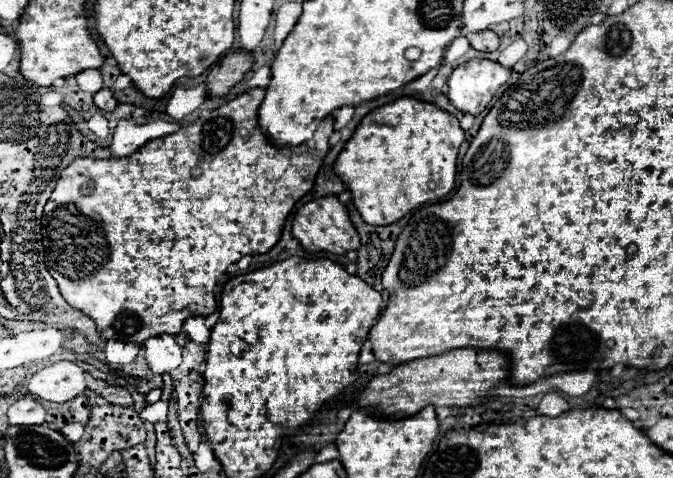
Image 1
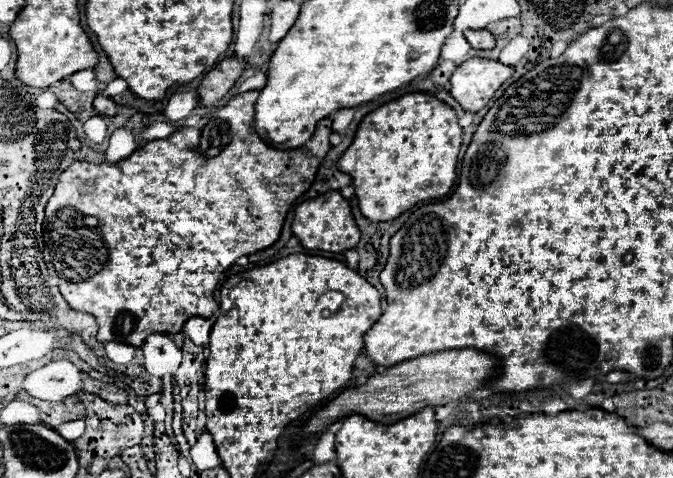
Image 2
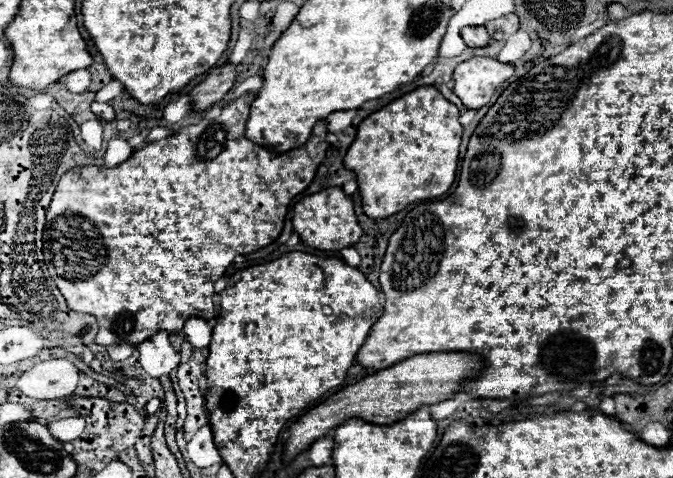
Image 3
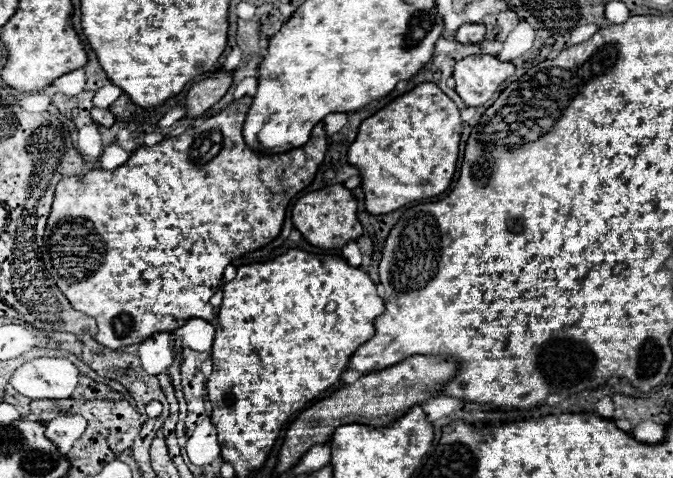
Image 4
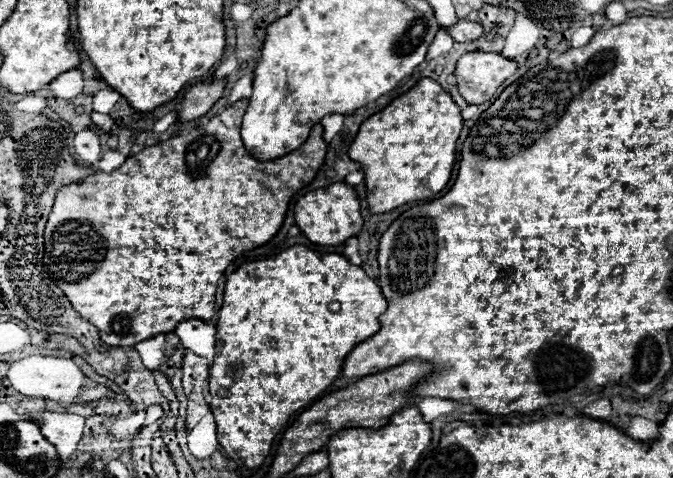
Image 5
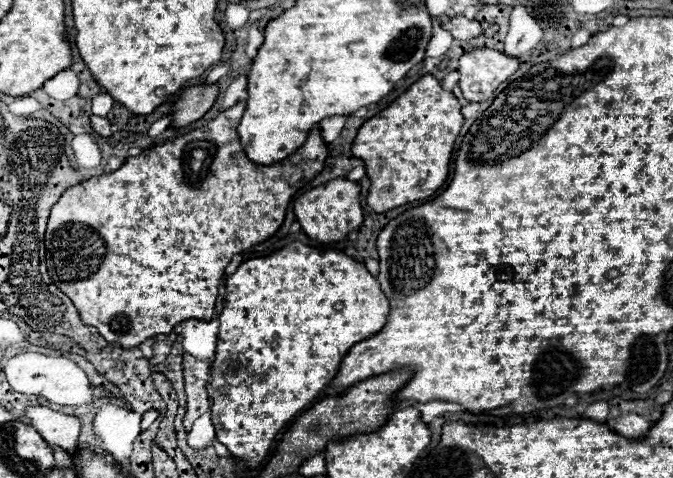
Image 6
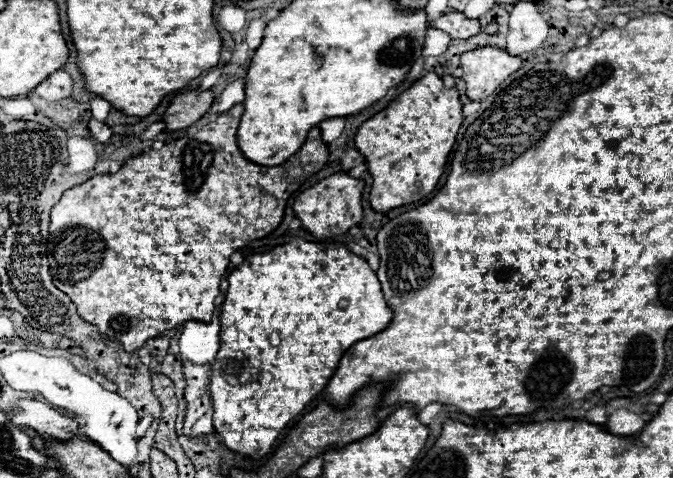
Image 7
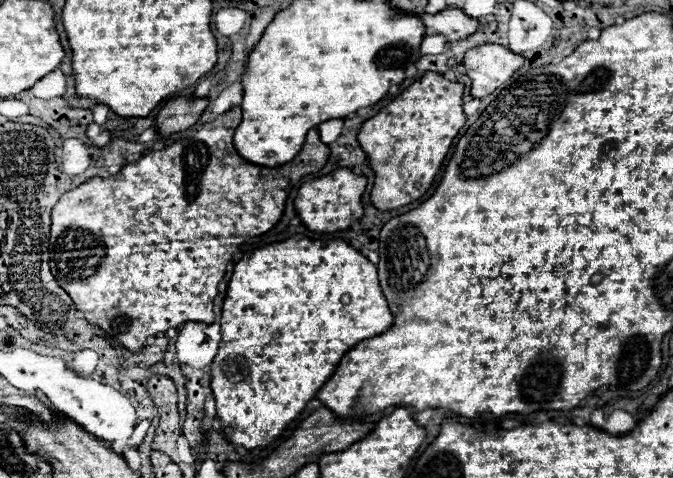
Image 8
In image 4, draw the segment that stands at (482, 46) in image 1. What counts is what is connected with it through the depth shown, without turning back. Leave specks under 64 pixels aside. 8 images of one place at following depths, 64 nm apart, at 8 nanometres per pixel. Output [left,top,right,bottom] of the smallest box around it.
[456,24,484,44]

